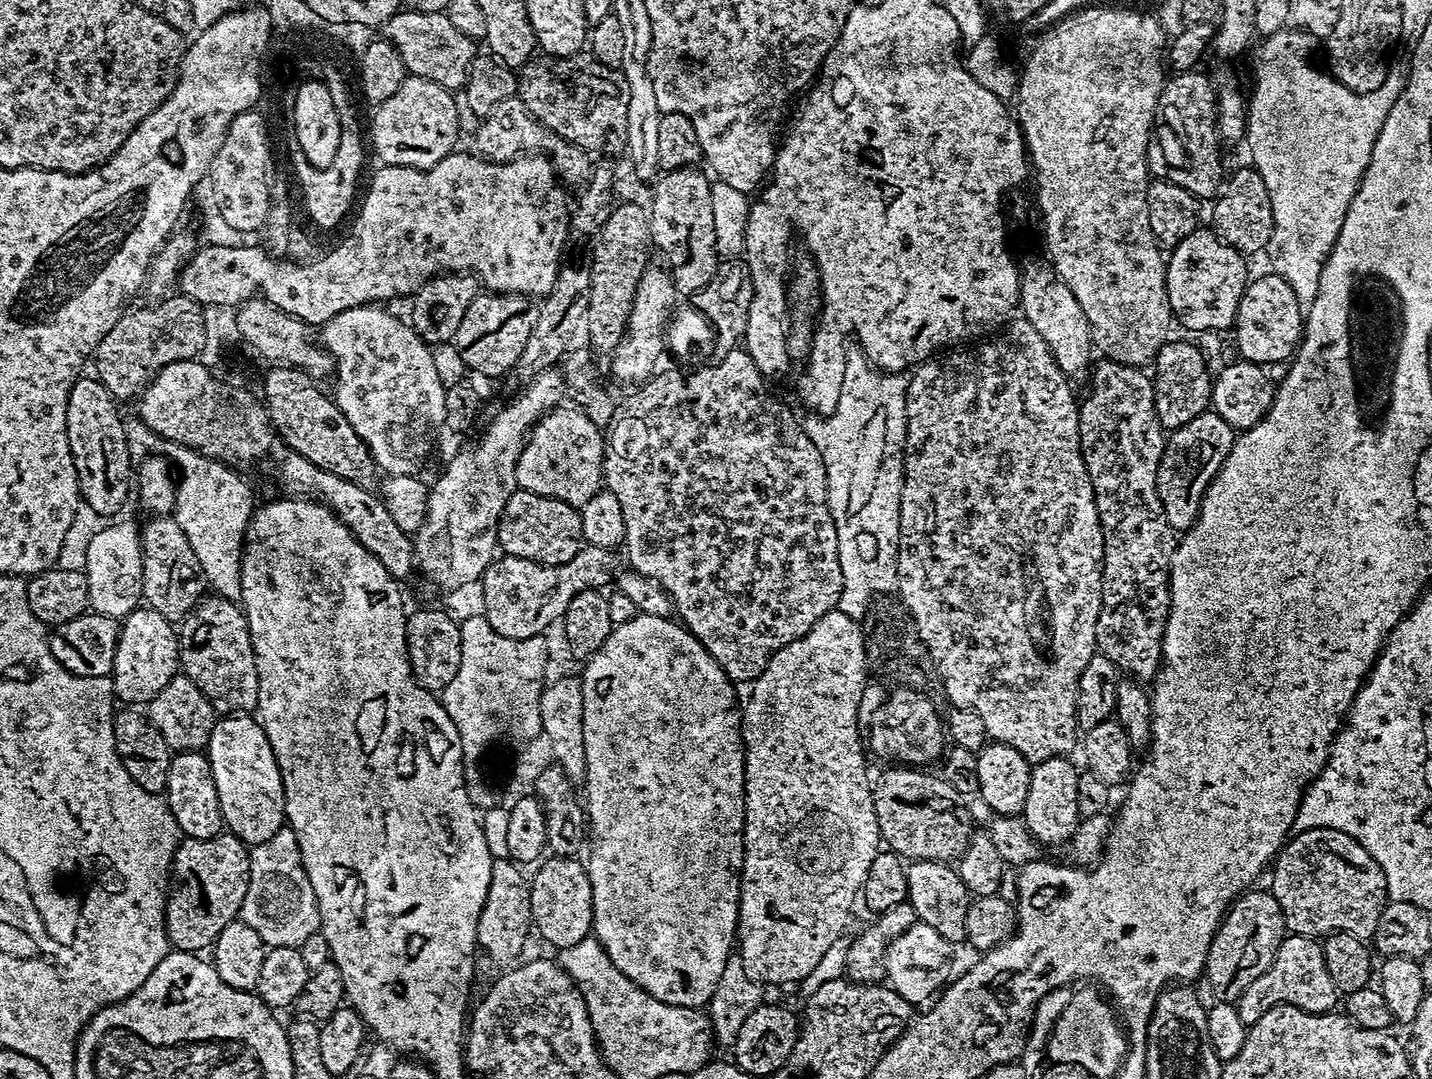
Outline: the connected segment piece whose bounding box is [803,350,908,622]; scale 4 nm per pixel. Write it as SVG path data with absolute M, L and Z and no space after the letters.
M863 351L847 353L842 394L830 415L803 421L808 437L818 446L828 475L828 505L838 534L838 558L842 566L842 594L839 611L851 620L863 621L868 605L877 594L888 594L896 587L896 551L900 529L900 495L904 481L906 442L906 398L908 380L895 372L875 367Z

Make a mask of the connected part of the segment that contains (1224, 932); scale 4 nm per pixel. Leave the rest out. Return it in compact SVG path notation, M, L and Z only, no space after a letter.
M1249 890L1237 896L1224 913L1220 927L1212 935L1203 975L1208 976L1208 988L1213 996L1211 999L1221 1004L1235 1004L1246 986L1258 978L1258 974L1266 974L1286 935L1284 915L1282 906L1278 906L1278 898L1274 898L1268 890L1256 891Z

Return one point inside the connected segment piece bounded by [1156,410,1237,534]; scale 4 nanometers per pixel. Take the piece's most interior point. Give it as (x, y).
(1193, 454)

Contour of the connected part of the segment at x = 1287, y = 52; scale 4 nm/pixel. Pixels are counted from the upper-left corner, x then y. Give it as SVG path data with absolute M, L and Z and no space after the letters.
M1265 36L1259 41L1256 52L1256 89L1246 104L1246 144L1252 147L1251 163L1262 174L1266 190L1270 190L1270 206L1274 206L1274 230L1266 249L1272 263L1271 271L1290 282L1290 290L1302 306L1310 305L1318 294L1322 266L1338 238L1350 202L1360 185L1360 179L1370 166L1370 154L1390 106L1404 89L1403 71L1389 71L1378 90L1355 92L1340 83L1327 71L1319 72L1308 55L1318 44L1315 36Z

